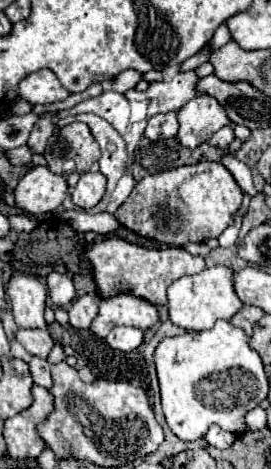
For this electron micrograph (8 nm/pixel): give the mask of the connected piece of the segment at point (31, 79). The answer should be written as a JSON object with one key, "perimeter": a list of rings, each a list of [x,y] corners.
{"perimeter":[[[40,69],[20,83],[20,97],[32,105],[50,105],[64,101],[70,93],[60,85],[50,69]]]}

